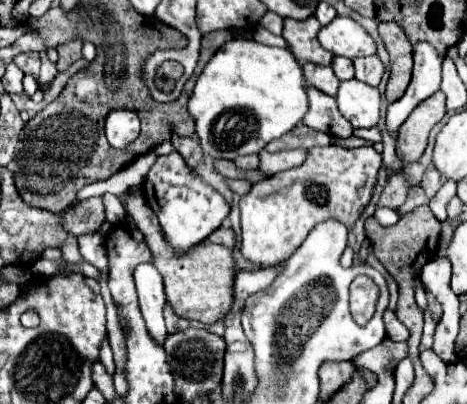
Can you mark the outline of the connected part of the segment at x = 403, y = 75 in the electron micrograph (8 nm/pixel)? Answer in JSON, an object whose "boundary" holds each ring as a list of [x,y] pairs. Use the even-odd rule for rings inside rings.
{"boundary":[[[394,21],[388,23],[380,23],[378,25],[378,33],[390,53],[390,81],[386,87],[386,99],[388,103],[398,101],[408,83],[410,83],[410,75],[412,75],[412,43],[408,41],[408,37],[404,37],[404,31],[400,31],[400,25],[394,25]]]}

